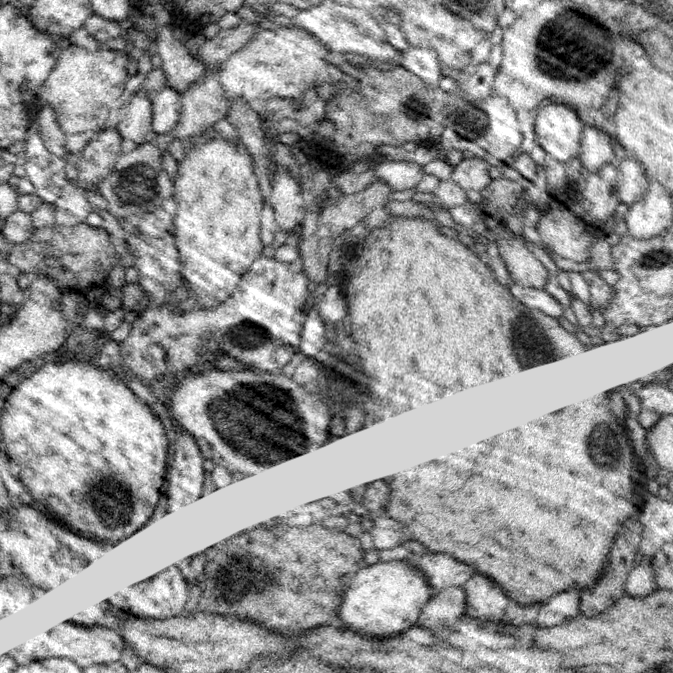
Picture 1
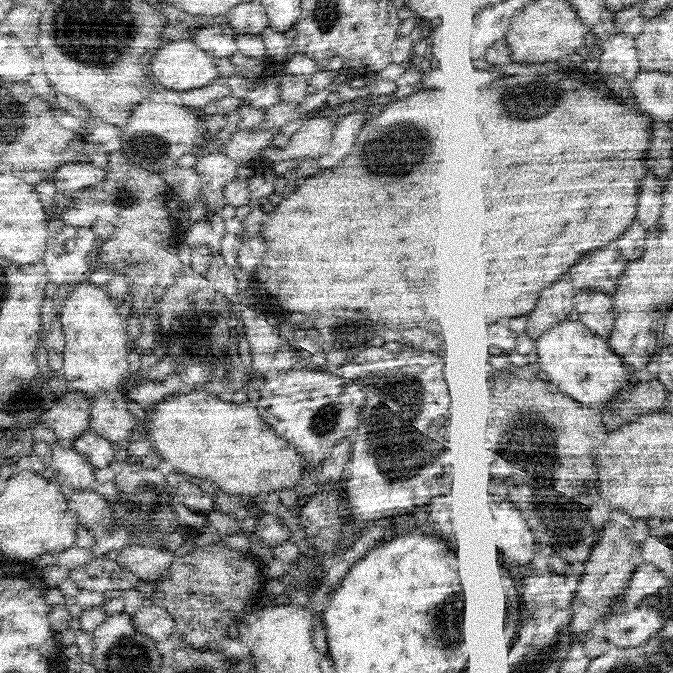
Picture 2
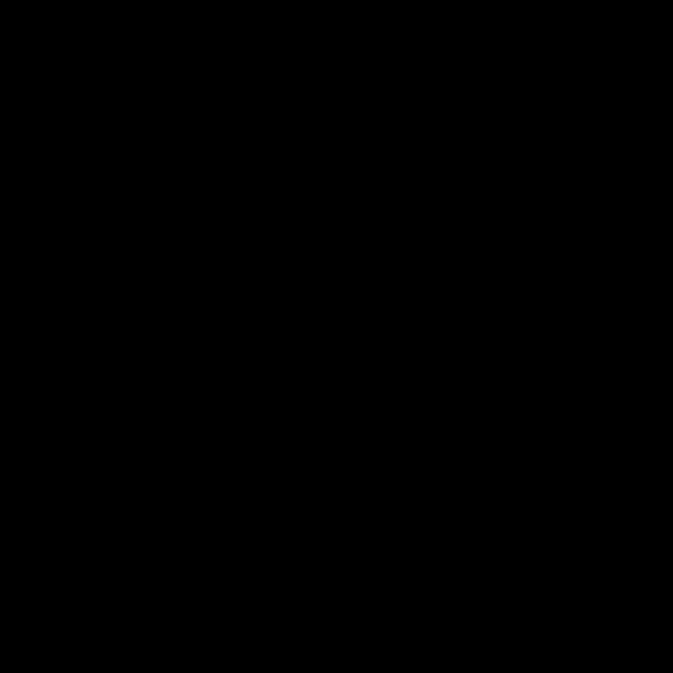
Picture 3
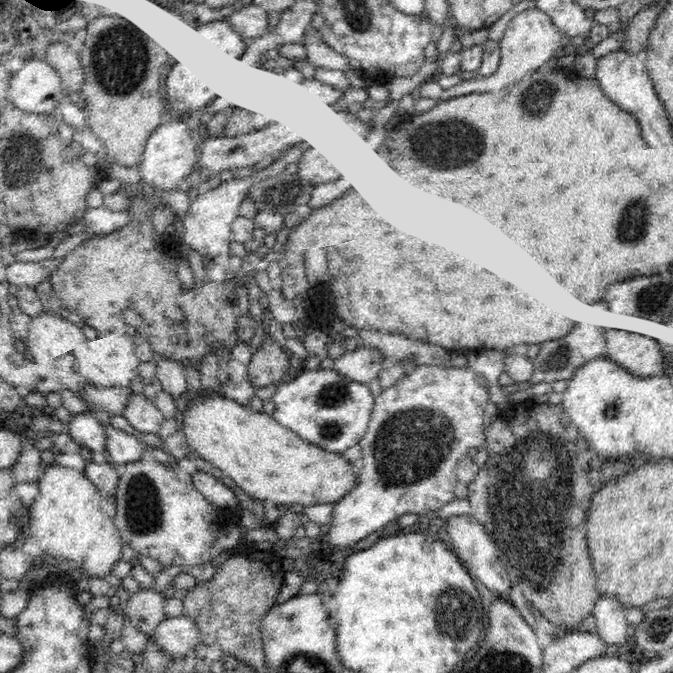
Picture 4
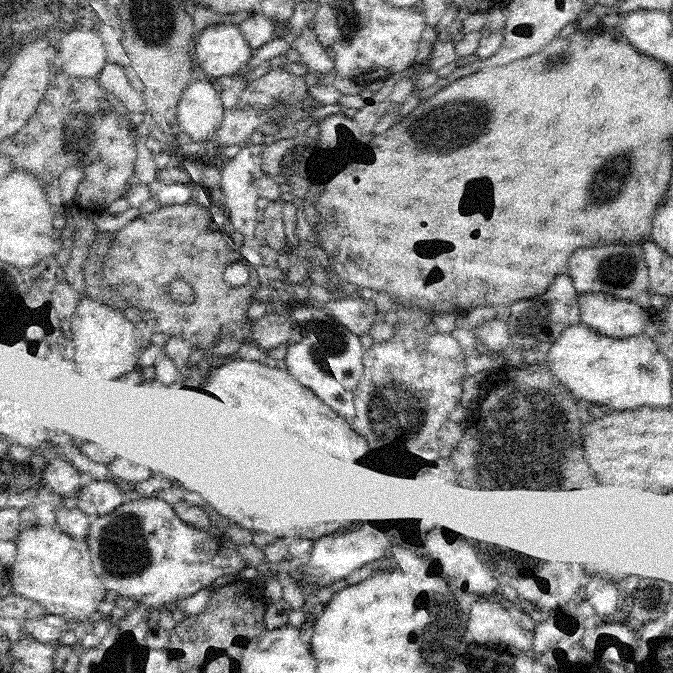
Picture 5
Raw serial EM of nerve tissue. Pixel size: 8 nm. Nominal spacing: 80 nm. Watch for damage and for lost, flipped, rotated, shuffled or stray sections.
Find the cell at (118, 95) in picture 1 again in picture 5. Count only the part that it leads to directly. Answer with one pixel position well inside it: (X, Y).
(51, 567)

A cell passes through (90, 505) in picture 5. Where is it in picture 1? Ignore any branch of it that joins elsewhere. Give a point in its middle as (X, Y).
(166, 106)

